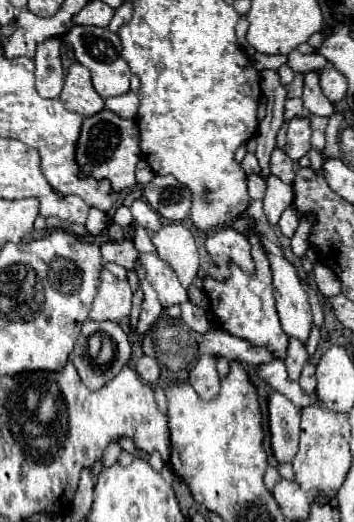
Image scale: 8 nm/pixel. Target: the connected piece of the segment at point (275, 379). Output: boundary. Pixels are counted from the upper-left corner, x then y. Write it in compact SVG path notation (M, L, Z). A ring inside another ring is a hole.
M271 359L269 363L263 363L257 367L257 375L261 379L267 379L267 383L273 387L273 391L279 391L283 393L291 403L295 403L295 407L303 409L311 403L317 401L315 395L303 395L303 389L299 387L297 381L293 381L289 375L287 375L287 369L285 369L285 363L281 359Z

